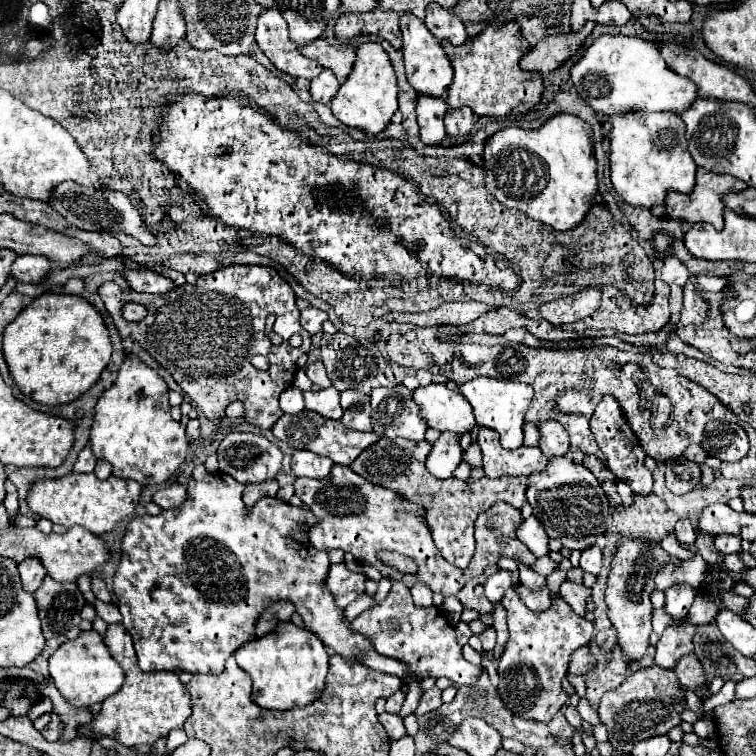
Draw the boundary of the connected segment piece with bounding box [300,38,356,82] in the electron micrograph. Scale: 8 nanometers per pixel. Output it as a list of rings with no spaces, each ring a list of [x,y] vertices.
[[[316,38],[314,42],[300,48],[300,52],[308,58],[314,58],[320,62],[320,66],[330,68],[340,82],[344,82],[352,70],[354,64],[354,48],[352,46],[334,46],[326,38]]]

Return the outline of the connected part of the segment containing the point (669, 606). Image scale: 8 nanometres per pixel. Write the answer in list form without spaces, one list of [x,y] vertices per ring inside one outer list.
[[[680,584],[664,590],[664,594],[666,594],[666,604],[664,604],[666,614],[672,618],[684,618],[694,602],[694,590],[686,584]]]

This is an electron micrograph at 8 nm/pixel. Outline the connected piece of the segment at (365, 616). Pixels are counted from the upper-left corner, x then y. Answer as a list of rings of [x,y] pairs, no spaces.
[[[396,582],[384,602],[378,606],[364,610],[360,616],[352,620],[352,628],[356,632],[368,634],[374,640],[374,648],[378,654],[402,660],[416,672],[420,678],[426,676],[446,676],[454,682],[454,686],[470,686],[482,674],[482,666],[472,666],[462,656],[462,646],[456,642],[454,626],[442,616],[444,612],[436,606],[432,608],[418,608],[410,598],[410,590]]]

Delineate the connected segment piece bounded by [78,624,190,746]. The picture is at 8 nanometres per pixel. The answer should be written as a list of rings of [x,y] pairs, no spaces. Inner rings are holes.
[[[110,624],[104,636],[106,646],[110,648],[114,660],[126,672],[126,680],[122,688],[108,696],[102,702],[98,714],[92,714],[88,724],[78,724],[78,734],[86,738],[108,736],[124,746],[136,744],[154,744],[158,738],[168,736],[172,728],[182,728],[184,720],[190,716],[190,694],[186,694],[186,686],[180,682],[176,672],[142,672],[136,662],[136,652],[130,634],[122,624]]]

